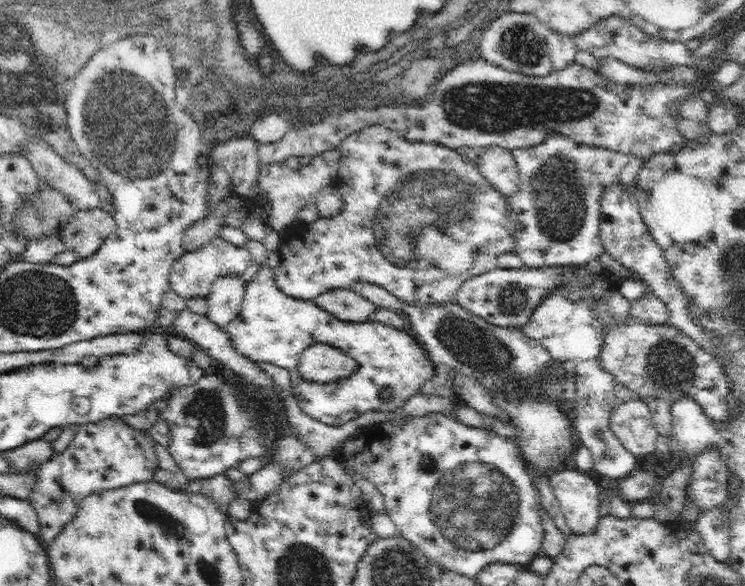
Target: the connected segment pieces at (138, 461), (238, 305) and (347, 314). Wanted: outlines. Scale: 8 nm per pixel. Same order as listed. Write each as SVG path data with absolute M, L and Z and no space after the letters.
M108 418L77 427L70 446L38 465L30 473L35 474L35 485L27 501L33 506L39 522L39 536L48 543L72 520L80 503L90 494L112 488L122 488L154 478L158 457L154 453L156 441L150 436L150 460L142 452L142 430L134 429L121 419Z
M241 276L218 278L205 296L208 303L206 316L219 327L226 328L242 308L246 286L247 282Z
M352 289L329 290L313 301L336 318L350 322L368 321L377 308L373 301Z

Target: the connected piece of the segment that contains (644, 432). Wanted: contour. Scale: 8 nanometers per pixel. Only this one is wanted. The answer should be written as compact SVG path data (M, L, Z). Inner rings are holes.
M634 395L612 410L610 430L635 457L654 452L659 434L647 402Z

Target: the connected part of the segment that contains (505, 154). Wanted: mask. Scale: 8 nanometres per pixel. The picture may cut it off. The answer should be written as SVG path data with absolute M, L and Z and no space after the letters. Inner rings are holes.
M494 145L473 159L478 171L506 198L519 191L519 171L512 151Z

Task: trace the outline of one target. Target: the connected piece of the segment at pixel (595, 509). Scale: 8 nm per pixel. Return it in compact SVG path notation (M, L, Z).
M570 463L550 474L550 485L573 534L590 534L600 520L601 486Z

